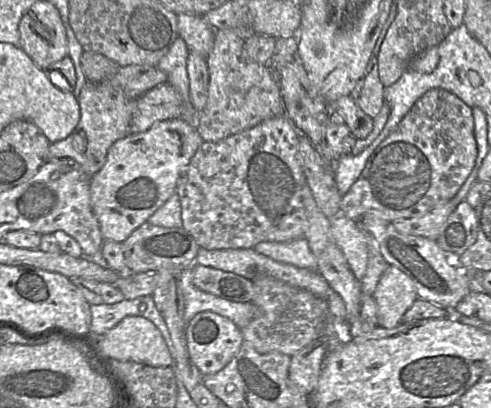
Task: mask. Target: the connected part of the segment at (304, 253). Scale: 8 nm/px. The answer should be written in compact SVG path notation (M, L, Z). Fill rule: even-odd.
M305 237L284 243L261 242L253 249L276 262L308 270L317 270L317 259Z

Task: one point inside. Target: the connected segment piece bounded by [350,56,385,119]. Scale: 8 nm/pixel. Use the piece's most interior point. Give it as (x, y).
(368, 94)

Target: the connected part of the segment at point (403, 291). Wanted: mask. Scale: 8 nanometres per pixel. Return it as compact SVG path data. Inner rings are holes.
M389 266L380 278L373 297L377 305L378 326L385 329L401 324L404 314L418 299L409 277L393 266Z

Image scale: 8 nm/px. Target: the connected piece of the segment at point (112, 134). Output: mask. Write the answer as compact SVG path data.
M87 81L77 100L80 106L77 127L66 139L50 144L46 161L72 159L87 177L92 178L104 166L109 149L130 134L136 99L128 98L120 87L112 86L109 82Z

